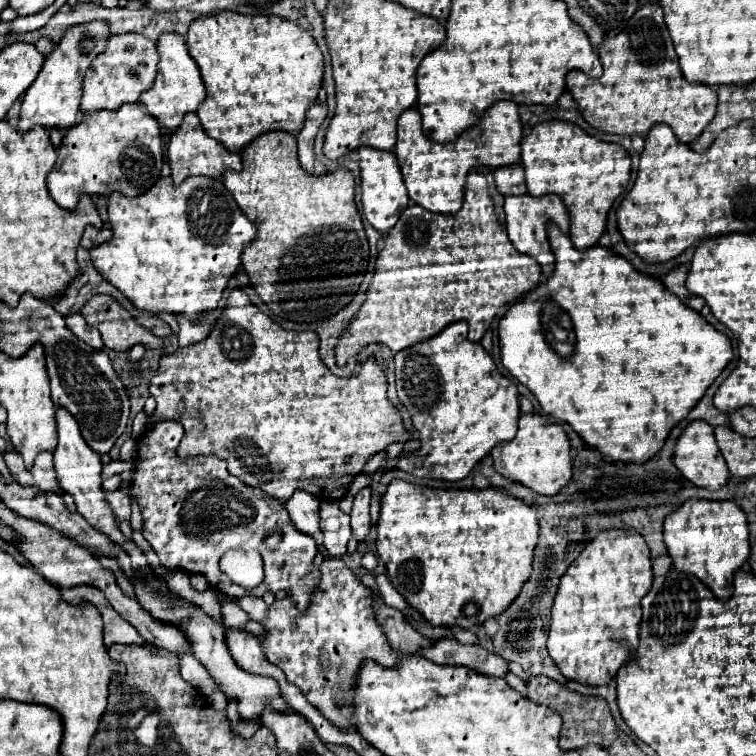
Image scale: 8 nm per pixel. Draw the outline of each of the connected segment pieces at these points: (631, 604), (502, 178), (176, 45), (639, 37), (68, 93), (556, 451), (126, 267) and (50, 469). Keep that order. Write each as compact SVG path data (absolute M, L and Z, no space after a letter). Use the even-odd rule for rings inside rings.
M600 531L560 579L552 605L548 653L566 679L606 685L638 647L640 601L652 587L650 549L636 531Z
M508 165L494 169L496 177L496 187L502 195L524 195L528 193L526 183L524 183L524 169L522 165Z
M164 33L158 41L158 53L160 53L160 63L158 63L158 75L156 83L150 91L142 93L140 103L146 107L148 115L152 115L156 121L160 121L166 129L176 131L184 119L186 113L196 113L200 103L206 99L206 89L198 71L198 65L186 51L186 43L180 35L176 33Z
M644 3L636 15L630 19L626 29L616 35L614 39L608 39L598 49L600 61L604 65L604 75L600 79L588 79L582 71L568 73L568 93L572 93L578 111L582 117L598 131L614 133L614 135L646 135L652 125L666 123L672 127L674 135L680 143L690 145L694 139L700 137L704 127L714 119L718 97L712 87L700 85L700 83L688 83L684 75L680 75L680 65L676 59L676 51L668 33L668 27L664 23L664 13L658 3Z
M92 21L84 25L70 27L56 45L56 49L46 57L44 69L40 71L38 79L30 85L30 89L24 95L22 109L20 109L20 133L28 133L32 127L40 125L46 129L68 129L78 123L78 105L82 97L82 77L92 63L92 59L104 51L104 45L108 41L108 23L104 21Z
M526 413L520 417L516 437L508 443L496 445L492 449L492 459L494 459L494 469L502 477L516 481L524 487L530 487L532 491L546 497L562 493L562 489L572 479L572 457L566 431L560 425L546 421L542 415L536 413Z
M170 177L158 179L158 183L140 197L126 197L112 193L108 197L108 219L112 225L110 243L102 243L90 251L94 267L110 281L124 297L142 311L150 313L174 313L186 315L192 323L198 323L202 313L218 307L222 291L228 287L230 277L240 269L240 255L248 243L256 239L254 223L240 211L234 197L224 187L222 179L188 177L182 185L174 187Z
M10 451L4 455L6 465L12 473L12 477L20 483L20 485L36 485L42 491L56 491L62 493L62 487L56 479L56 471L54 471L54 463L52 463L52 453L40 453L36 457L36 463L32 469L26 469L20 455L16 451Z

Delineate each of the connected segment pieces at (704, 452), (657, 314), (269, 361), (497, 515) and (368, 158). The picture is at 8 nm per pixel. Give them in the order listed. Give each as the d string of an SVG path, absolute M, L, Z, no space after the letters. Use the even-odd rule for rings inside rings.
M694 421L694 423L690 423L684 429L684 433L680 435L680 439L676 443L674 463L682 471L682 475L688 481L692 481L696 487L704 487L704 489L710 489L710 491L718 491L730 479L730 471L726 467L726 461L724 461L718 445L716 445L714 429L706 421Z
M550 223L550 227L548 227L548 239L550 239L552 251L556 255L556 271L544 285L530 291L524 297L524 301L514 303L508 309L508 313L502 317L502 321L500 321L502 363L512 373L512 377L516 377L522 385L526 385L532 391L532 395L538 399L538 403L542 405L542 409L548 415L556 417L562 423L568 423L590 447L596 447L604 457L610 457L612 461L624 461L624 463L644 463L644 461L652 459L652 455L656 455L660 451L660 447L664 447L670 431L682 419L688 417L690 409L704 397L706 389L724 371L724 367L734 359L730 339L724 333L716 331L710 323L706 323L694 309L684 305L676 295L672 295L668 289L664 289L664 285L660 281L638 273L624 257L620 257L608 249L602 249L600 245L590 247L586 251L578 251L572 245L570 237L566 233L562 233L554 223Z
M246 305L246 307L228 307L224 309L222 317L218 319L218 325L210 333L208 339L190 345L186 349L178 349L174 355L164 355L158 363L156 373L150 379L150 395L156 399L158 407L156 413L148 419L148 425L156 423L158 417L176 417L184 425L184 437L178 447L180 459L184 457L196 457L196 455L216 455L224 461L228 461L228 471L248 483L250 487L258 487L264 491L268 497L274 497L278 501L288 501L294 491L302 489L306 493L316 495L320 501L332 499L336 501L350 485L354 475L360 475L364 471L364 465L368 459L380 451L384 451L392 443L406 443L410 439L410 433L406 431L400 413L396 407L390 403L386 397L386 377L384 369L376 365L376 361L370 357L364 365L358 377L336 377L330 373L330 369L320 361L318 355L318 335L314 331L286 331L280 325L276 325L268 315L264 315L256 305Z
M394 479L384 497L382 497L382 509L380 509L380 519L376 525L376 547L378 547L378 557L384 561L390 583L394 585L394 589L406 599L406 603L416 609L430 625L440 625L440 627L462 627L462 629L472 629L482 625L486 619L500 615L502 611L506 611L506 607L516 599L516 595L520 593L522 585L530 579L532 573L532 557L534 557L534 549L538 545L538 515L534 507L528 507L524 501L508 495L502 489L430 489L430 487L420 487L420 485L412 485L400 479Z
M360 147L360 177L362 177L362 205L364 205L364 215L368 219L368 223L380 231L382 235L386 235L396 221L400 219L400 211L404 211L404 207L408 207L410 197L400 173L400 165L394 153L390 151L380 151L374 147Z

